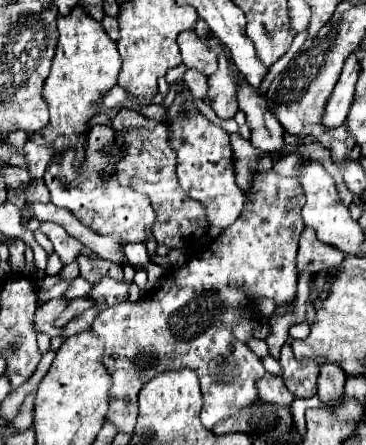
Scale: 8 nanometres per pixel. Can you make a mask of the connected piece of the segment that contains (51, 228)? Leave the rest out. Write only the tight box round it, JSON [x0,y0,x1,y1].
[40,223,96,265]

